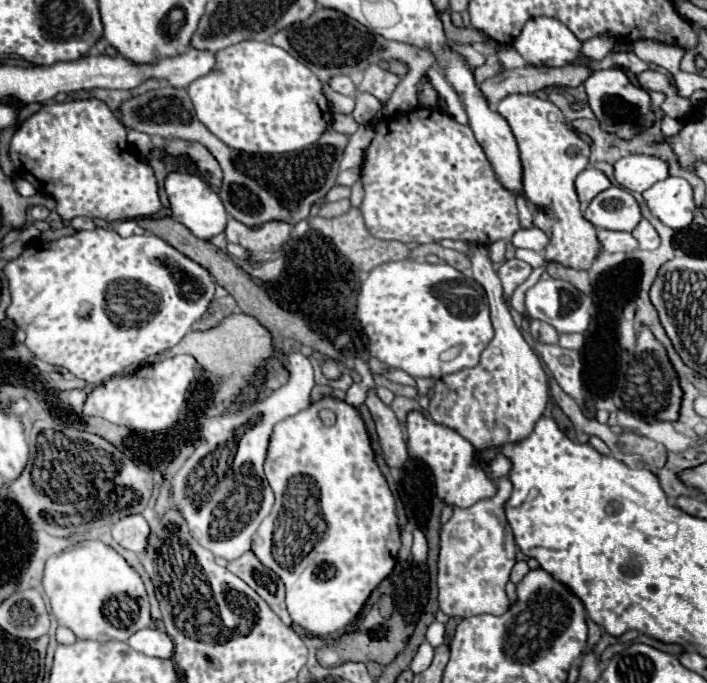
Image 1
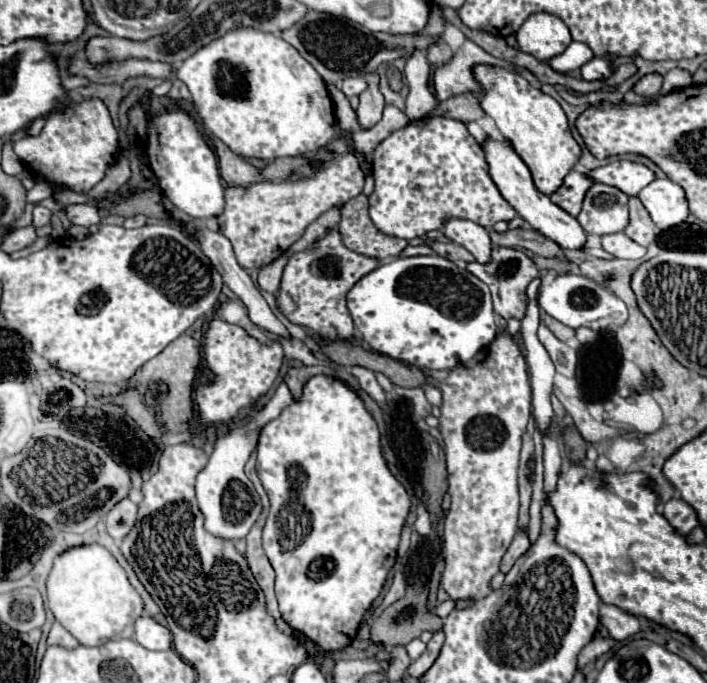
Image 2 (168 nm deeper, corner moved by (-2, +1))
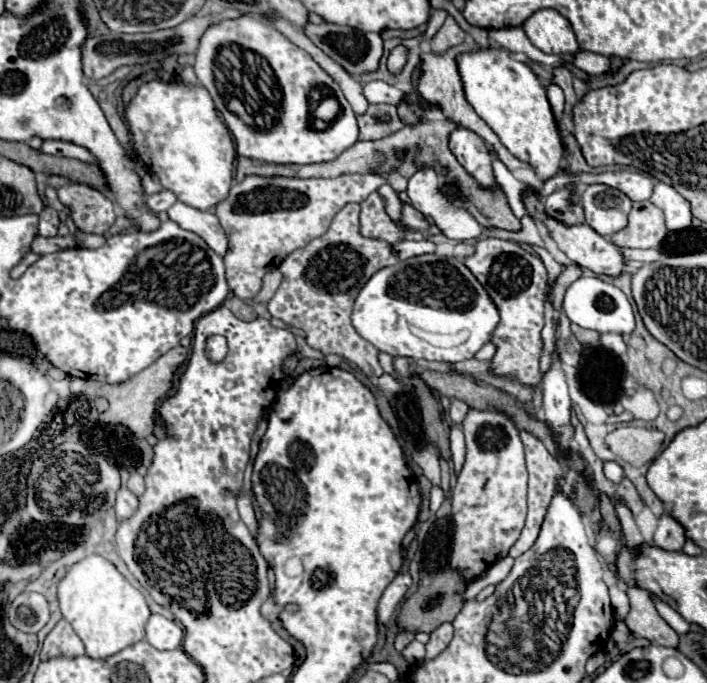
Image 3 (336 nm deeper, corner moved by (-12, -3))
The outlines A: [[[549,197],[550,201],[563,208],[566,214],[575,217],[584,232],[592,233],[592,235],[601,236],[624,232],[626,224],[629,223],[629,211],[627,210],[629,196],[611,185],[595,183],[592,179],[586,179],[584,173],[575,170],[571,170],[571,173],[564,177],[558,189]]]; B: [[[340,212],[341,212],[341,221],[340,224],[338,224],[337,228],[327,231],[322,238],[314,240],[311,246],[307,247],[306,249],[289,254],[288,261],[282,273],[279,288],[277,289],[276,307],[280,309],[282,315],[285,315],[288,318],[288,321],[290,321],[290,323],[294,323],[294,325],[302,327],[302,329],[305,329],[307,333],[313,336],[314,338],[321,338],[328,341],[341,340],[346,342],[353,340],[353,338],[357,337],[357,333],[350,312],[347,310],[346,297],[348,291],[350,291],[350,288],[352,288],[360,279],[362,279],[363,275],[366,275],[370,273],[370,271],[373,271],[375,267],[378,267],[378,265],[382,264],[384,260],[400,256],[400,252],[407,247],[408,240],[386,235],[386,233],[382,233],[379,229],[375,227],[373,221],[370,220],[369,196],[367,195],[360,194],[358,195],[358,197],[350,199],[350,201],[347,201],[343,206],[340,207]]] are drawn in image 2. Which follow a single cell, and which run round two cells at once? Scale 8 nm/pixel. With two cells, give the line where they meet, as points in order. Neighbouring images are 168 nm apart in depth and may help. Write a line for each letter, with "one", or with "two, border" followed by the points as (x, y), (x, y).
A: two, border (593, 182), (585, 191), (581, 208), (576, 217)
B: two, border (337, 228), (346, 247), (362, 254), (375, 256), (382, 261)

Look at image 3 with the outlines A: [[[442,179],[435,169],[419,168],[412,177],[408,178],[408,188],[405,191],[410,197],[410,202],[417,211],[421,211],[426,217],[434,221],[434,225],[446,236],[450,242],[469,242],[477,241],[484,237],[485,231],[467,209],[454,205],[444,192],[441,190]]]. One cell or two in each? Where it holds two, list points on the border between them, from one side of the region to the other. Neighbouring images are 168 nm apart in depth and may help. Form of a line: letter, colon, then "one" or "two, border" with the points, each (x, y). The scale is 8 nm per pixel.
A: one

